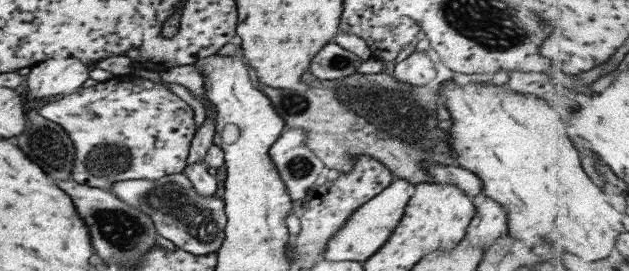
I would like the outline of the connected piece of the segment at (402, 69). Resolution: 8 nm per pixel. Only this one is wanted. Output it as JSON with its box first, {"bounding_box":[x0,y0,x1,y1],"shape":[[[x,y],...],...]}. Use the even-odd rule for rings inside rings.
{"bounding_box":[389,50,436,87],"shape":[[[415,50],[402,62],[390,65],[389,70],[402,83],[417,87],[430,84],[436,77],[436,68],[432,61],[434,56],[434,53],[430,55],[430,51]]]}

